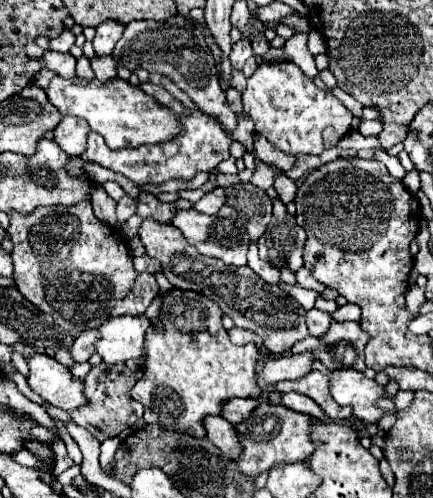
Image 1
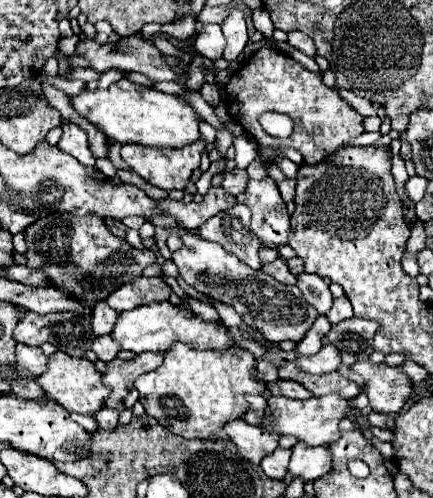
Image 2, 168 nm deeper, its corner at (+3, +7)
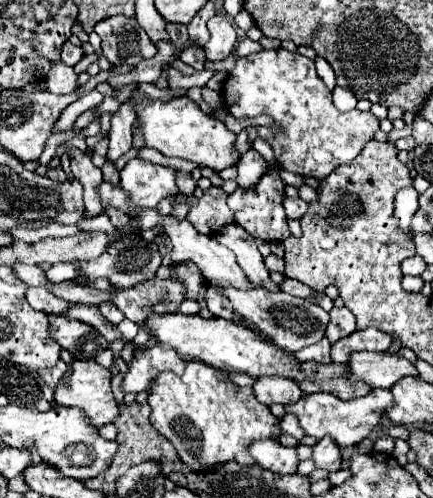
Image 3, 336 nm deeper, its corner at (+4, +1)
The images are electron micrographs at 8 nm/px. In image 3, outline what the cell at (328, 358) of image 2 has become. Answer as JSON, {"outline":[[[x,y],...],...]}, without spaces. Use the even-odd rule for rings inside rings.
{"outline":[[[353,352],[347,368],[351,382],[365,382],[371,388],[389,388],[403,376],[417,376],[411,362],[385,352]]]}

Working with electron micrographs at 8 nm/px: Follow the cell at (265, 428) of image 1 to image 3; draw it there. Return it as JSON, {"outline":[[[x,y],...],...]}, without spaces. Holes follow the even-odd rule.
{"outline":[[[373,388],[367,396],[357,400],[347,400],[347,402],[325,392],[307,394],[299,402],[287,405],[285,408],[287,412],[297,416],[299,426],[305,430],[307,436],[313,436],[317,440],[321,440],[323,436],[331,436],[341,448],[345,448],[345,446],[359,444],[363,438],[367,438],[389,404],[391,404],[391,392],[385,388]]]}

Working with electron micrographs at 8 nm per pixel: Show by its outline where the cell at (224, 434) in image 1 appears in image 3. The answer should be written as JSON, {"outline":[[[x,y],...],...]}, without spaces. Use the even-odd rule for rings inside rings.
{"outline":[[[255,440],[249,446],[249,454],[255,462],[275,474],[295,474],[297,472],[297,454],[295,448],[285,448],[277,440]]]}

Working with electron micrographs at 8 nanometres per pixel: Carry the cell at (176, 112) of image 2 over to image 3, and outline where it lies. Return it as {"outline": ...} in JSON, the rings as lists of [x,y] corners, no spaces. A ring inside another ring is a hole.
{"outline":[[[133,94],[129,98],[135,114],[137,114],[137,132],[143,136],[147,148],[159,150],[169,158],[191,160],[199,166],[207,166],[213,170],[223,170],[233,166],[237,160],[233,158],[233,142],[235,134],[225,128],[213,116],[207,116],[193,100],[189,98],[173,98],[173,100],[153,100],[147,94]]]}

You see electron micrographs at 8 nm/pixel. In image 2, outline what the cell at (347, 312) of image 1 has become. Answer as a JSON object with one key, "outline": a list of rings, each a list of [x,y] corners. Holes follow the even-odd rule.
{"outline":[[[346,296],[336,298],[334,304],[332,304],[332,308],[330,308],[330,312],[326,314],[326,318],[328,318],[330,324],[338,324],[342,320],[352,318],[352,304],[350,304],[350,300]]]}

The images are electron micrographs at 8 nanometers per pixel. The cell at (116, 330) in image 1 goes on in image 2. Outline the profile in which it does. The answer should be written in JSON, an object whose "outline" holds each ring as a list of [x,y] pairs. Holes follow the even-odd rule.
{"outline":[[[170,302],[164,304],[144,304],[140,308],[122,312],[114,330],[112,330],[112,338],[124,348],[130,350],[134,354],[142,354],[142,352],[166,352],[172,348],[174,342],[184,342],[186,346],[194,348],[194,350],[226,350],[236,346],[234,338],[226,332],[226,326],[220,322],[212,322],[212,320],[202,320],[200,316],[196,316],[194,312],[190,312],[184,306],[174,306]]]}

